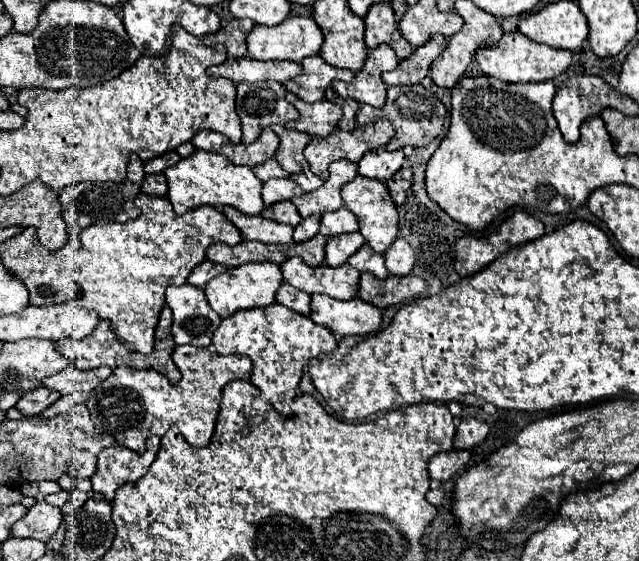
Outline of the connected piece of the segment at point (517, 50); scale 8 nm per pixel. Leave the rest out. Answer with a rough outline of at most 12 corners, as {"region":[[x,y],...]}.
{"region":[[520,31],[476,51],[480,69],[508,83],[538,83],[568,69],[570,51]]}

